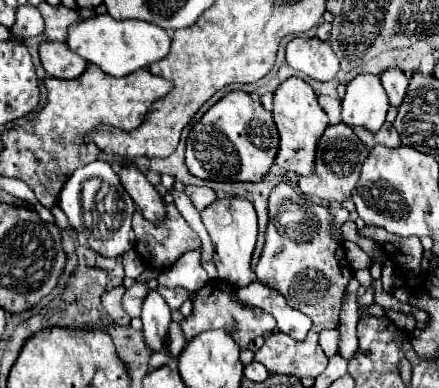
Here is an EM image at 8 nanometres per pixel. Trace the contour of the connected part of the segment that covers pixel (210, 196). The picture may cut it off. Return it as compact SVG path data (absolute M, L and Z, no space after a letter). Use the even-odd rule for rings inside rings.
M186 187L186 195L192 199L198 211L204 211L210 203L214 203L218 197L210 187Z

